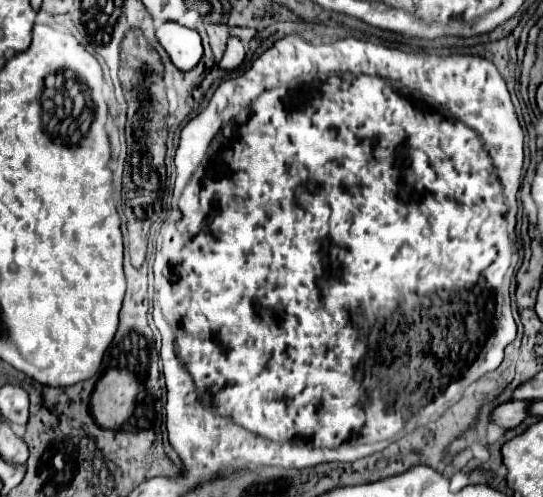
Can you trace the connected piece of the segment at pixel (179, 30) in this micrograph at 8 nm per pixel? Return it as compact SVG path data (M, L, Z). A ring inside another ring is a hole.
M168 21L156 29L156 39L168 53L172 65L182 73L194 69L202 57L202 41L194 29Z

